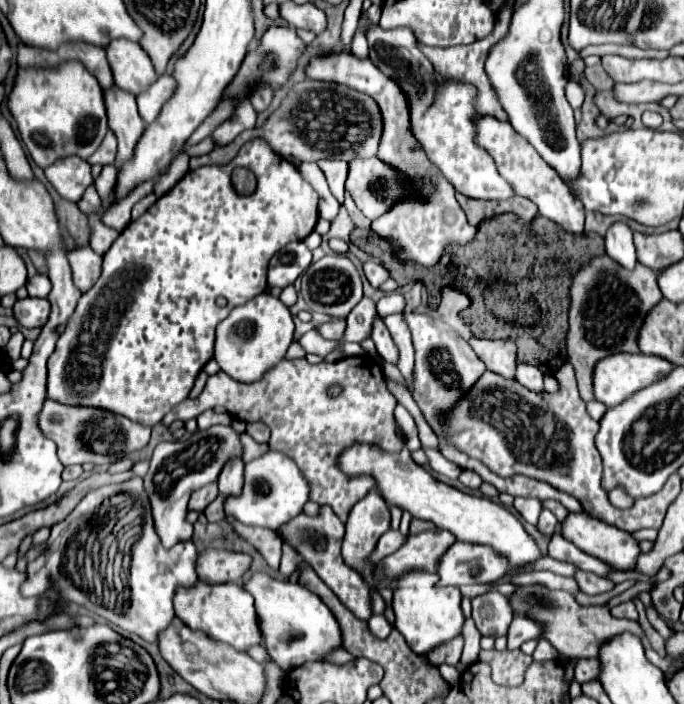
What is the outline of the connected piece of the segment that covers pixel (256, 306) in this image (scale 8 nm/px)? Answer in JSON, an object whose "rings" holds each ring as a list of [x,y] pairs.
{"rings":[[[260,294],[250,302],[236,306],[216,328],[214,360],[220,370],[242,384],[258,382],[284,356],[294,338],[294,322],[290,310],[272,294]]]}

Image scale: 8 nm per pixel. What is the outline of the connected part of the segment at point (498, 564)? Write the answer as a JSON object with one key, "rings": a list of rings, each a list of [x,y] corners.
{"rings":[[[454,542],[438,566],[440,586],[488,584],[508,572],[508,562],[492,546]]]}

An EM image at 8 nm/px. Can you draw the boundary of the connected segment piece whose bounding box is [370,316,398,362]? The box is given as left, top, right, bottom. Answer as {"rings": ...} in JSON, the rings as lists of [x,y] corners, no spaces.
{"rings":[[[380,316],[374,318],[374,324],[372,324],[372,334],[370,334],[372,342],[376,344],[376,350],[378,354],[386,360],[386,362],[396,362],[398,358],[398,350],[396,350],[396,344],[392,342],[392,336],[386,328],[386,324],[382,322]]]}

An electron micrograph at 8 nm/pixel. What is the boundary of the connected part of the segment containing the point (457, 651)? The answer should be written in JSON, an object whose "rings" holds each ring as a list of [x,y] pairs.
{"rings":[[[462,636],[452,638],[450,642],[444,642],[444,644],[436,646],[434,650],[430,650],[428,658],[430,658],[430,662],[436,664],[436,666],[440,666],[440,664],[444,664],[444,662],[446,662],[446,664],[456,664],[456,662],[460,660],[460,654],[462,654],[462,644],[464,644]]]}

